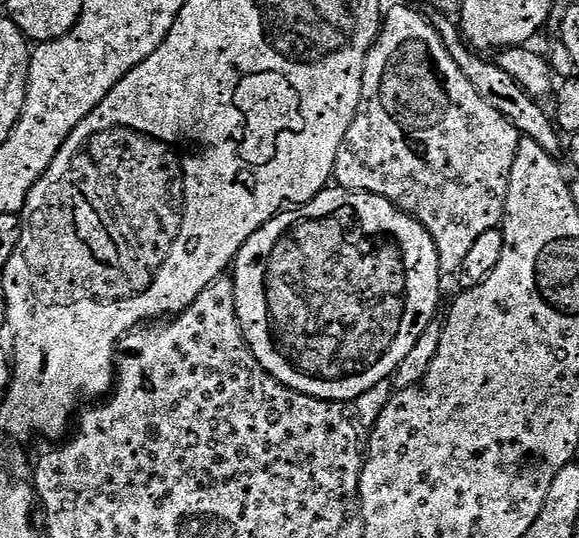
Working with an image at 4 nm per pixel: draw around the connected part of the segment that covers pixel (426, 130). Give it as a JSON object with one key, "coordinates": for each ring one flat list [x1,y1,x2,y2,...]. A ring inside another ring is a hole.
{"coordinates":[[469,79,464,81,464,99,414,99,414,111,402,111,402,115,382,115,382,119,368,119,361,111,356,115,356,122,350,127,350,131,344,136,342,147,338,151,336,160,336,172,334,181,341,189,351,189,358,193,373,193,382,199,386,199,397,209,413,217,416,222,425,229,434,239,436,250,440,255,440,268,445,274,455,274,464,260,470,255,470,249,482,239,491,229,500,229,504,220,504,208,508,198,508,184,512,168,519,155,519,147,522,140,521,133,516,129,514,123,504,114,500,114,494,107,486,103,482,96,474,89,474,84]]}

